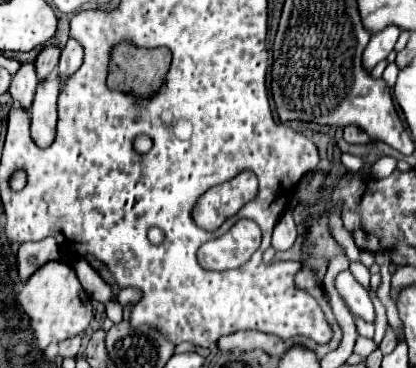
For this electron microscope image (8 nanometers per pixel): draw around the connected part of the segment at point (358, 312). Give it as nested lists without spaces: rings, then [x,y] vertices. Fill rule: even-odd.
[[[343,271],[335,279],[335,287],[345,299],[353,317],[359,317],[367,323],[375,323],[375,307],[367,295],[367,291],[355,281],[351,271]]]

